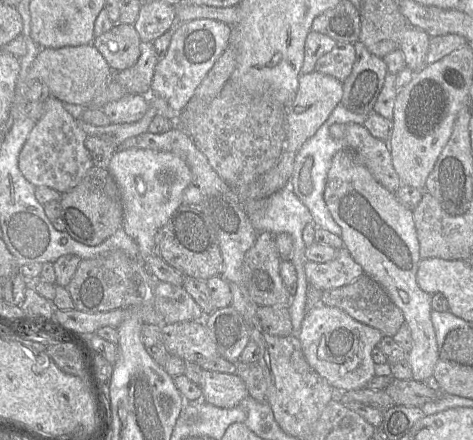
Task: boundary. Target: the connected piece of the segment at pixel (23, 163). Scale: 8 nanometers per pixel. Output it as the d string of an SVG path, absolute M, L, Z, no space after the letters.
M49 96L44 101L43 115L36 121L20 152L18 166L22 175L35 187L48 187L61 194L73 189L94 166L85 146L86 138L87 134L79 126L77 119L65 109L64 103L54 96Z

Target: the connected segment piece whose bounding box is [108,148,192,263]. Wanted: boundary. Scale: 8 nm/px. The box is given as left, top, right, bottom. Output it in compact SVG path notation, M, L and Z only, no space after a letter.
M129 148L115 151L110 160L108 171L120 190L123 207L123 229L136 242L138 257L142 263L145 263L148 257L157 254L154 241L157 230L169 220L182 204L183 191L192 182L190 169L179 156L172 152Z

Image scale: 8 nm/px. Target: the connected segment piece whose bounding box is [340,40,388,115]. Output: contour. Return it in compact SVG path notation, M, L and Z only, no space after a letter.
M361 41L354 43L355 61L350 75L343 81L340 103L349 111L369 115L388 73L383 58L371 54Z

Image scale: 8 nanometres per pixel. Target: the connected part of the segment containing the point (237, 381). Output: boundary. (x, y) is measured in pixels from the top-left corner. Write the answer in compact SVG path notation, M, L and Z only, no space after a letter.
M203 370L202 399L219 408L233 408L249 395L243 380L236 374Z

